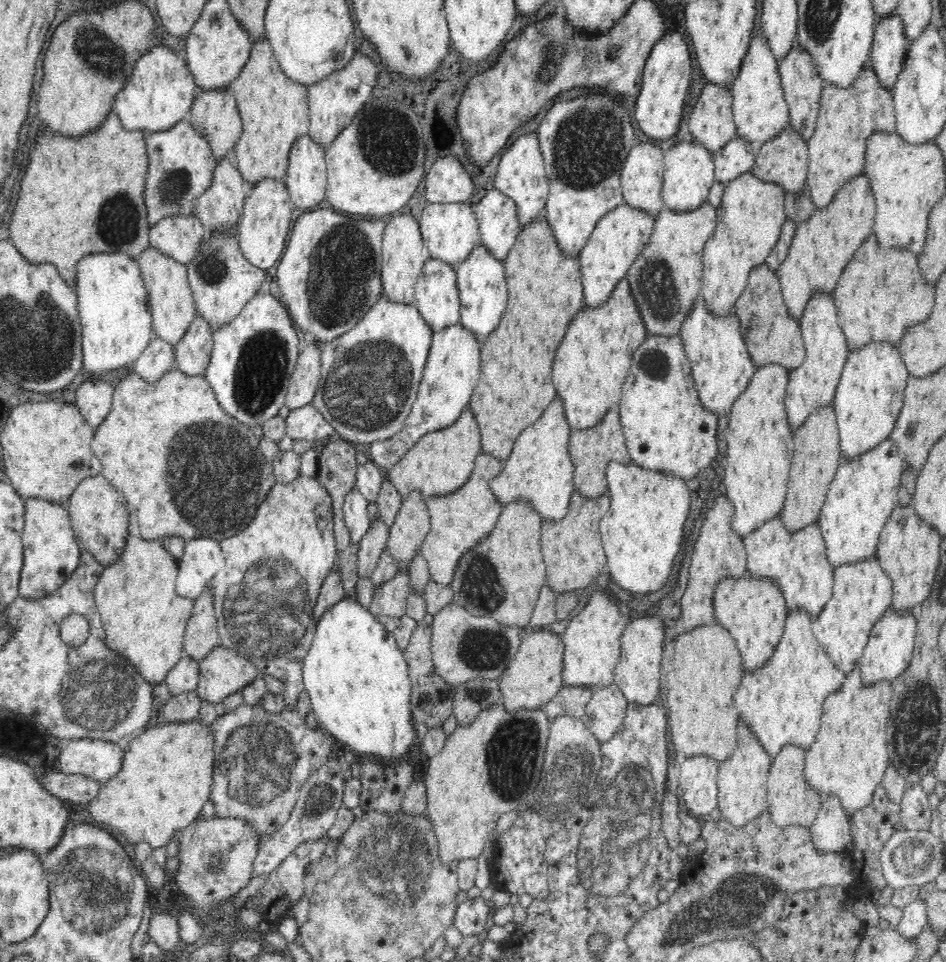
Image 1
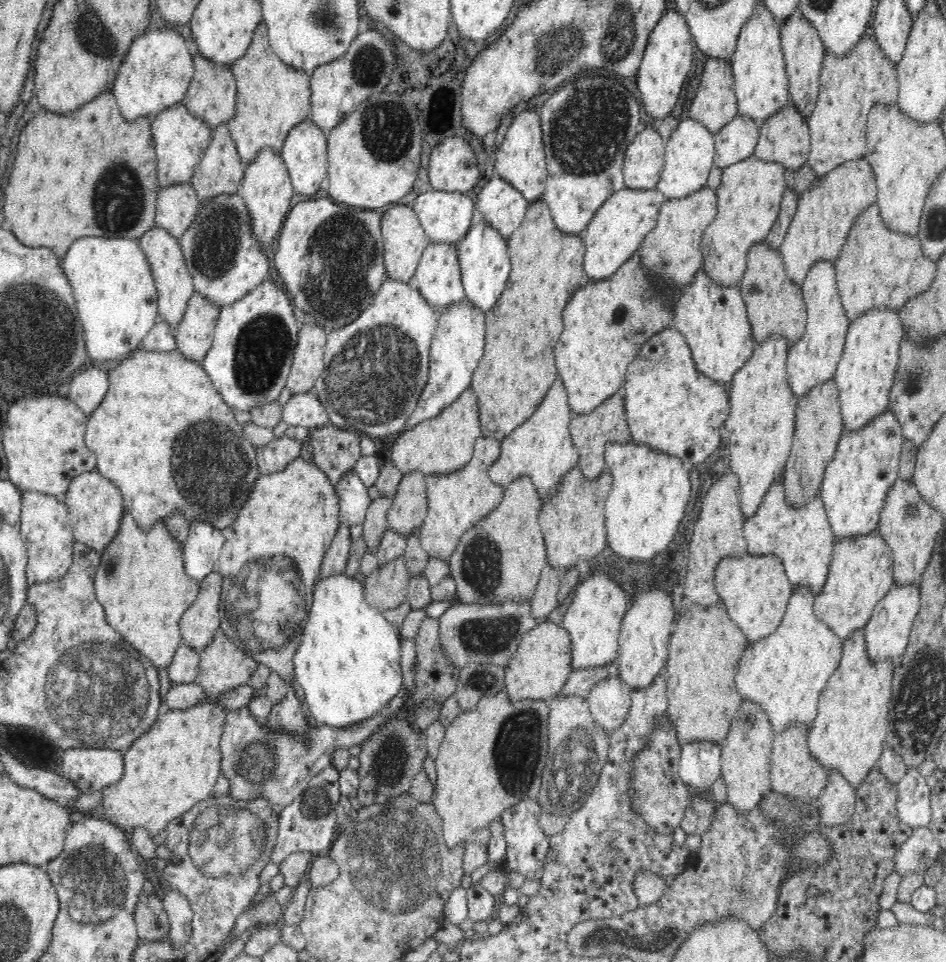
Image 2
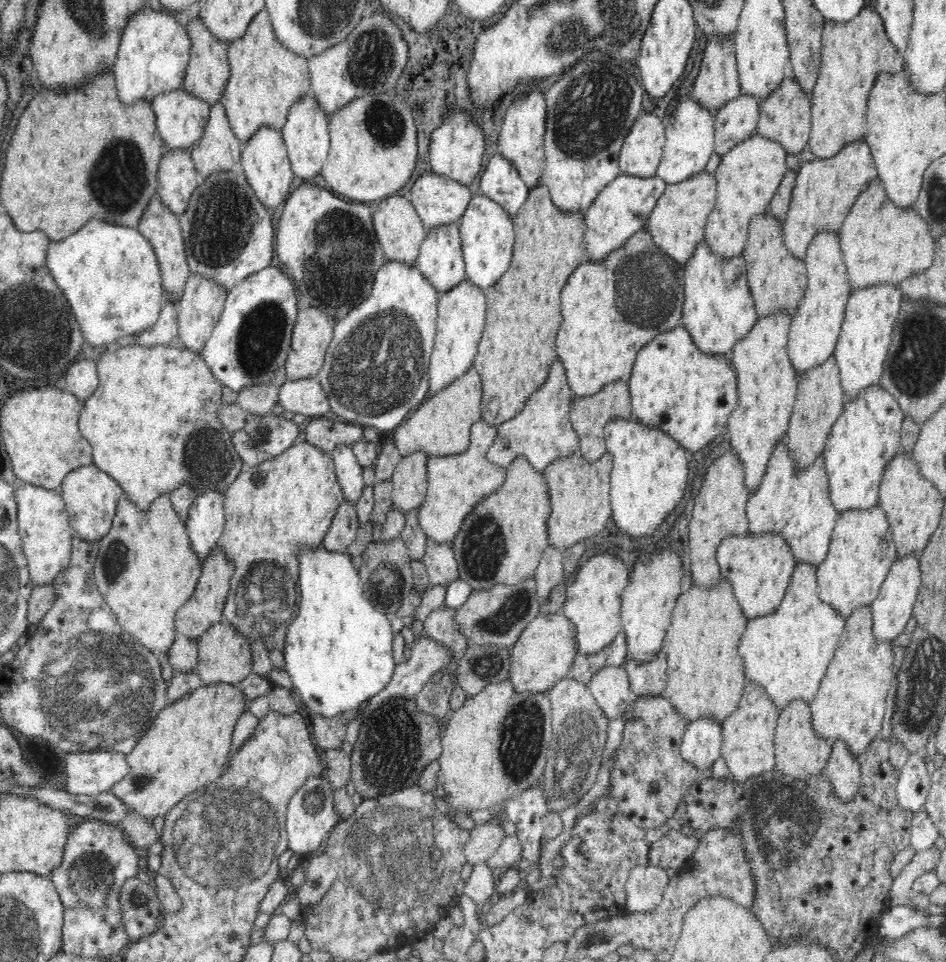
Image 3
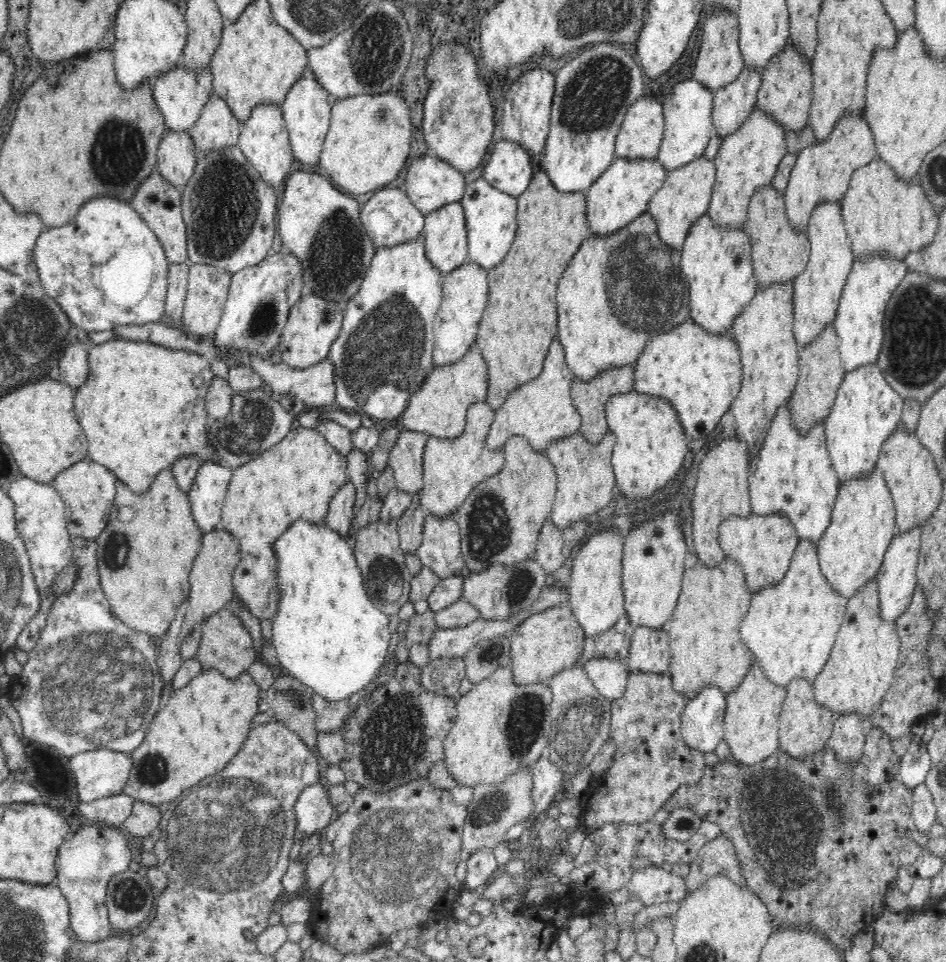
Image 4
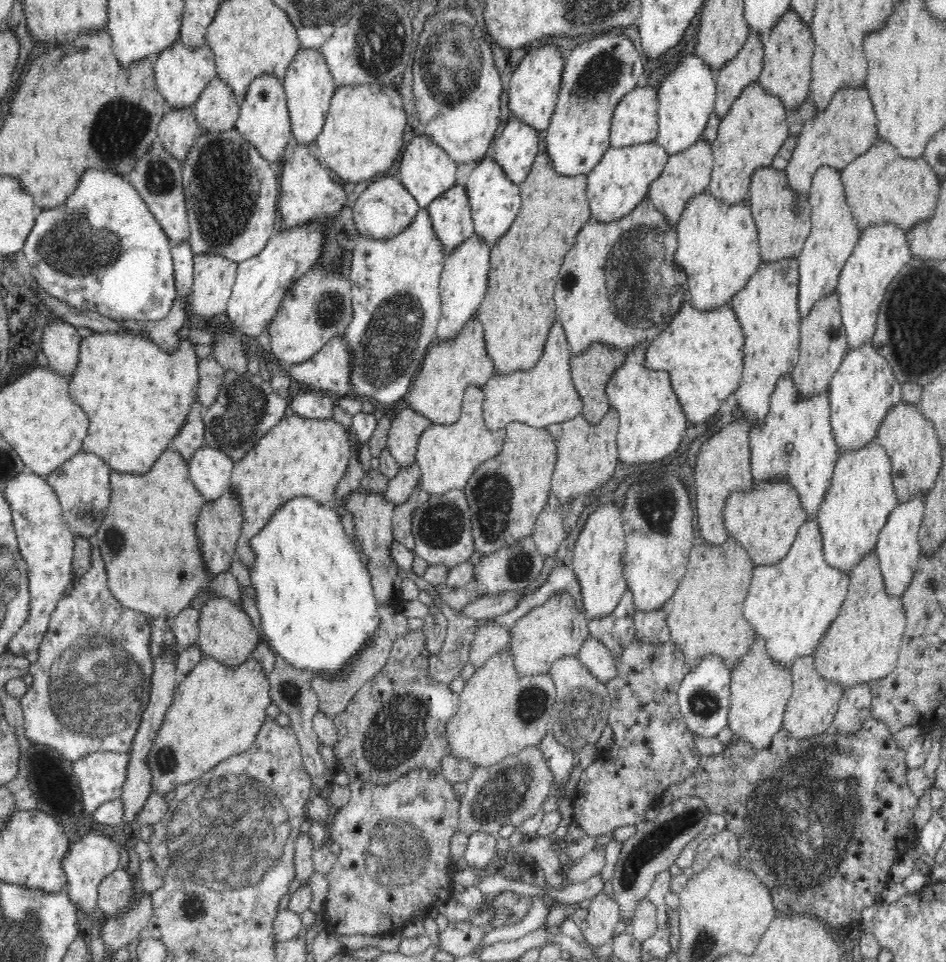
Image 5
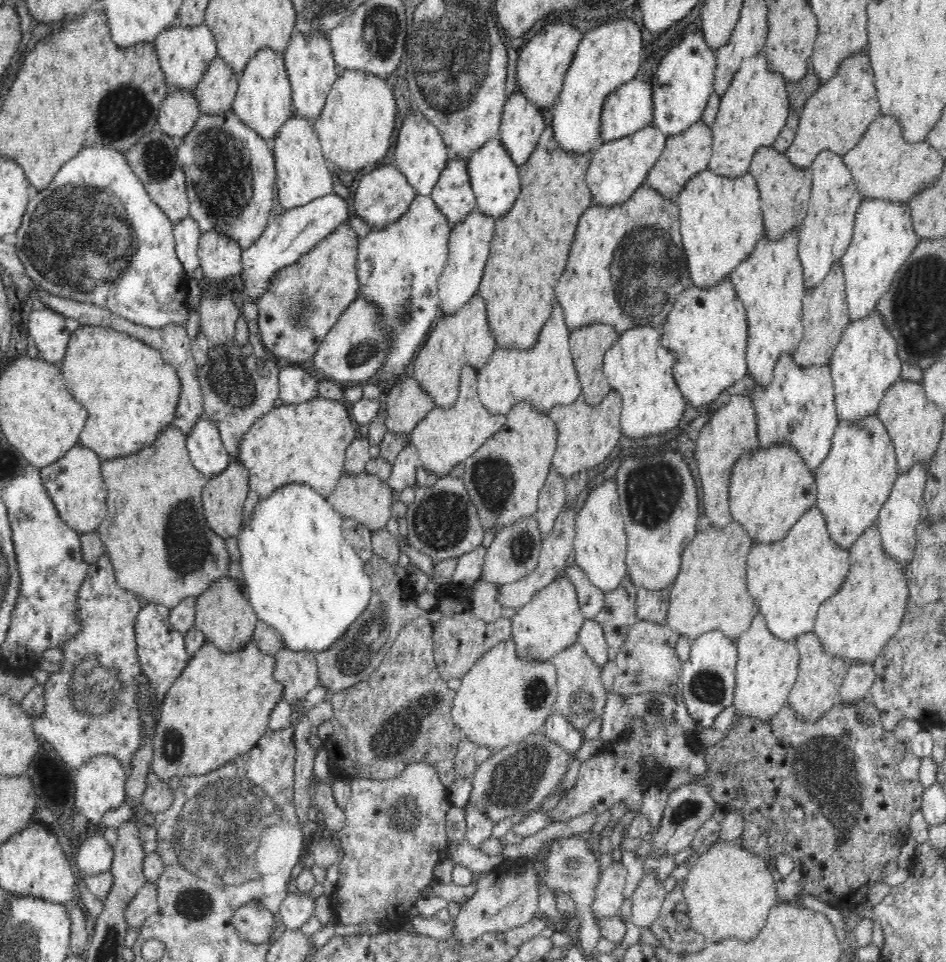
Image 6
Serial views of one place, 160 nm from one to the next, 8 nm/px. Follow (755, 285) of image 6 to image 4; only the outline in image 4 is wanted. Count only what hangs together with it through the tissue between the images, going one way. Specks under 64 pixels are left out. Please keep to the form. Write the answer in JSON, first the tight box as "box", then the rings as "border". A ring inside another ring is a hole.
{"box":[730,283,799,458],"border":[[[794,283],[776,284],[770,287],[757,288],[754,298],[744,306],[742,314],[734,320],[730,330],[734,340],[738,343],[742,363],[742,380],[740,390],[732,402],[730,411],[735,418],[735,436],[747,444],[749,458],[756,456],[762,448],[764,439],[770,428],[770,422],[778,408],[788,404],[796,386],[799,376],[799,347],[793,334],[794,309],[793,288]]]}

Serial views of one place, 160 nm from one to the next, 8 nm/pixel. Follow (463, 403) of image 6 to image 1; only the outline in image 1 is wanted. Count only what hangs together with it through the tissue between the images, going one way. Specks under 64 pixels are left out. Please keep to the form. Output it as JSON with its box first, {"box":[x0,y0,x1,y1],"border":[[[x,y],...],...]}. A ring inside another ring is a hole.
{"box":[420,452,503,584],"border":[[[481,452],[476,456],[474,470],[463,488],[444,496],[428,496],[425,499],[431,528],[422,542],[420,554],[426,559],[429,577],[438,584],[451,584],[460,558],[494,530],[502,512],[502,505],[493,495],[489,484],[494,476],[502,472],[503,462]]]}

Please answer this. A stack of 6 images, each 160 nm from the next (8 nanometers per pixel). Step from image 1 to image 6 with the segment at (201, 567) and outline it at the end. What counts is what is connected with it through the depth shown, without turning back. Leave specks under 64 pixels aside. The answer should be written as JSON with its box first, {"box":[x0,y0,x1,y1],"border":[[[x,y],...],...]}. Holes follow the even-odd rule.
{"box":[186,414,229,480],"border":[[[204,414],[186,437],[191,463],[208,480],[226,470],[229,452],[224,448],[217,426]]]}

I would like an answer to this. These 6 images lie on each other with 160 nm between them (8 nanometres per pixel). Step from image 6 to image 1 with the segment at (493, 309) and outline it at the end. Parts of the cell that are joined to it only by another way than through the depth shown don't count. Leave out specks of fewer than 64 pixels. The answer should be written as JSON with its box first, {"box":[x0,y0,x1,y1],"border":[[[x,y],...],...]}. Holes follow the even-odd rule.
{"box":[468,214,583,463],"border":[[[541,214],[534,223],[522,227],[516,243],[506,256],[504,269],[510,294],[508,308],[504,310],[500,328],[496,328],[496,332],[484,344],[481,343],[482,374],[478,378],[468,406],[481,432],[481,450],[486,454],[492,454],[503,463],[508,460],[512,444],[520,436],[520,432],[526,430],[530,424],[534,424],[542,416],[546,406],[556,398],[556,390],[552,384],[552,360],[558,344],[566,334],[564,330],[582,308],[583,292],[579,257],[564,255],[558,250],[556,238],[544,214]]]}

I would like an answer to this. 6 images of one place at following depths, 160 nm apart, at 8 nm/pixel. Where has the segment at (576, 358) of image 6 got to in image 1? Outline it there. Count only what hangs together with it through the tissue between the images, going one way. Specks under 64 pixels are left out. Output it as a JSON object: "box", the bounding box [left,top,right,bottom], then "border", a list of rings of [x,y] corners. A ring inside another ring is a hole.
{"box":[569,405,631,498],"border":[[[613,405],[606,412],[606,416],[592,428],[571,430],[569,451],[573,464],[575,490],[588,498],[598,498],[608,492],[606,478],[608,462],[610,460],[624,463],[631,462],[621,420],[619,419],[619,407]]]}

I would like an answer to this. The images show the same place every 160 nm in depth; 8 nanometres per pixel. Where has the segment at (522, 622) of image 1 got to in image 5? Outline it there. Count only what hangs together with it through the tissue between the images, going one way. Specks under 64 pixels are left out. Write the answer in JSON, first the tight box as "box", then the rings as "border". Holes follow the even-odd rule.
{"box":[464,422,557,556],"border":[[[510,422],[504,429],[506,436],[500,454],[482,462],[468,478],[464,490],[471,511],[474,548],[480,552],[480,556],[496,552],[504,546],[516,546],[522,538],[533,536],[536,518],[546,506],[546,500],[551,494],[552,474],[557,459],[556,445],[551,431],[548,427],[534,428],[521,422]]]}

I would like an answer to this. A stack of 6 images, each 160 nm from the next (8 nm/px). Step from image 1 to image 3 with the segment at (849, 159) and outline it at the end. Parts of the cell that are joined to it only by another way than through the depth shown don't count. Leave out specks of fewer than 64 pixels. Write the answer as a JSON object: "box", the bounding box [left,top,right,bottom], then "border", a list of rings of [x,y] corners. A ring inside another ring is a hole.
{"box":[808,4,903,158],"border":[[[867,4],[858,12],[856,18],[848,22],[823,22],[821,40],[821,58],[816,86],[812,88],[811,130],[808,147],[815,158],[832,158],[846,144],[863,140],[867,130],[867,102],[870,90],[880,76],[880,72],[898,74],[903,68],[903,53],[899,51],[887,37],[880,15],[872,11]]]}

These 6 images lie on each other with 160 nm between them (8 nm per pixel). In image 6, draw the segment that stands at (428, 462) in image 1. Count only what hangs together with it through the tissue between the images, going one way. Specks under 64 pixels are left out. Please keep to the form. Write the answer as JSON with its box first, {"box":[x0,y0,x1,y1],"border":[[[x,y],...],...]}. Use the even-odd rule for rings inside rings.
{"box":[412,294,494,408],"border":[[[474,294],[456,314],[448,314],[448,316],[438,316],[434,320],[428,341],[422,346],[414,359],[412,366],[413,377],[416,379],[418,386],[424,392],[427,392],[432,398],[435,406],[438,408],[452,408],[459,394],[460,374],[464,366],[471,366],[477,371],[488,362],[488,358],[494,353],[494,336],[492,330],[488,328],[488,320],[486,320],[486,307],[481,294]]]}

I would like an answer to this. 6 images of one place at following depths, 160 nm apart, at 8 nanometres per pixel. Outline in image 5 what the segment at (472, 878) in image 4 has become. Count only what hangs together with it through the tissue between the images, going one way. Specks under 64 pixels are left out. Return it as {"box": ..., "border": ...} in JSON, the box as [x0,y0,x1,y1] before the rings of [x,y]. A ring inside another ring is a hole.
{"box":[462,832,498,871],"border":[[[476,832],[468,838],[468,846],[462,857],[467,862],[467,866],[474,870],[487,867],[487,870],[489,868],[492,871],[498,835]]]}

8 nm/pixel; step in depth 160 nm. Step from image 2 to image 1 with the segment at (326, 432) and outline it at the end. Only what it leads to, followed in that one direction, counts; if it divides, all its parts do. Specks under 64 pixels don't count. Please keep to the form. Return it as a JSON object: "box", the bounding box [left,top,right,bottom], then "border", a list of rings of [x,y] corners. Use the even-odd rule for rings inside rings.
{"box":[316,440,359,550],"border":[[[330,440],[318,456],[316,478],[326,489],[333,502],[333,531],[337,550],[346,550],[351,543],[350,531],[345,523],[343,504],[345,496],[355,488],[356,452],[359,447],[352,442]]]}

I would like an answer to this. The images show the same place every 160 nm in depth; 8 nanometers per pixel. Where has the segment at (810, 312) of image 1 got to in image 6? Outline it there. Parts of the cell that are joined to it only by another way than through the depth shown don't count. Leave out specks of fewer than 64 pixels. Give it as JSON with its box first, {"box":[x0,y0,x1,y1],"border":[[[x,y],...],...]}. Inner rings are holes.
{"box":[798,150,863,289],"border":[[[822,150],[811,166],[812,182],[809,206],[804,223],[799,227],[798,256],[804,272],[806,289],[817,288],[832,271],[834,262],[846,254],[853,238],[856,214],[863,198],[843,157]]]}

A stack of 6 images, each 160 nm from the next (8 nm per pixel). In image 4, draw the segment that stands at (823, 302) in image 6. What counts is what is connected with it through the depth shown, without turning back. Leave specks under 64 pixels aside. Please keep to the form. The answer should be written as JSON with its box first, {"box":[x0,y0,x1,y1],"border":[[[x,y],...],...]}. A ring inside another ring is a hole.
{"box":[790,324,845,434],"border":[[[833,324],[820,332],[820,340],[799,350],[799,376],[790,398],[793,425],[800,434],[808,434],[816,422],[823,422],[836,400],[838,386],[844,380],[845,370],[839,352],[838,334]]]}

